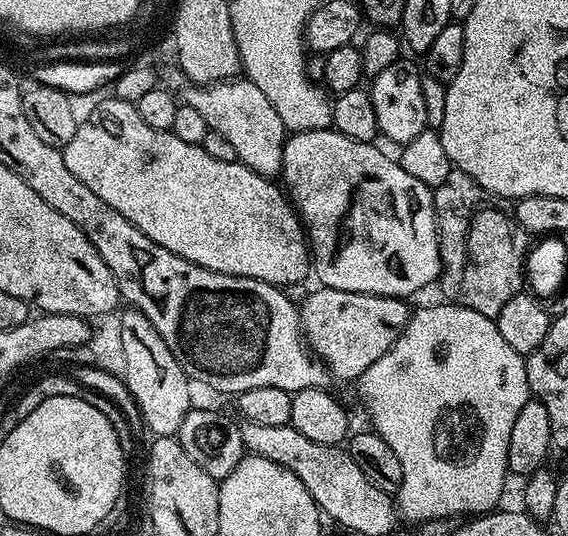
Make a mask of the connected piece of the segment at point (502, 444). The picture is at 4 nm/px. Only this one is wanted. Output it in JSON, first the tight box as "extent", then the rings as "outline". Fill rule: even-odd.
{"extent":[357,303,532,518],"outline":[[[442,303],[443,305],[431,305],[428,309],[416,308],[411,314],[410,321],[403,329],[403,334],[395,341],[395,345],[363,372],[358,378],[357,386],[363,392],[363,401],[367,404],[367,409],[371,412],[371,421],[374,432],[380,434],[397,451],[397,459],[401,459],[403,468],[403,488],[402,490],[411,493],[414,489],[419,489],[422,485],[427,485],[427,498],[424,499],[421,509],[424,518],[449,516],[451,514],[460,515],[482,515],[492,512],[495,505],[503,497],[503,484],[509,478],[507,468],[507,452],[509,451],[509,435],[513,431],[513,422],[517,420],[517,414],[521,412],[521,407],[532,396],[531,388],[527,382],[527,363],[524,354],[519,353],[501,335],[498,324],[492,318],[481,315],[472,309],[466,309],[464,305],[454,303]]]}

